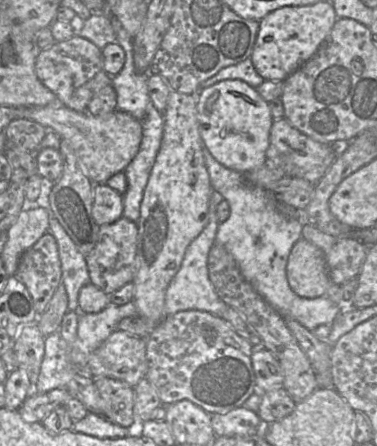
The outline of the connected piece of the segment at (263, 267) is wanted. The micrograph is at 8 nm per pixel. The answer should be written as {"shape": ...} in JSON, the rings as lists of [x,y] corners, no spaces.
{"shape":[[[204,146],[203,155],[213,190],[218,191],[228,202],[230,215],[225,222],[219,223],[215,243],[224,247],[236,261],[244,279],[254,290],[284,319],[294,319],[310,331],[323,324],[330,324],[343,310],[343,305],[336,304],[325,295],[316,298],[304,298],[297,295],[289,286],[286,265],[294,244],[302,237],[305,224],[303,213],[290,206],[285,206],[272,193],[261,187],[249,184],[243,173],[231,170],[220,164]]]}

